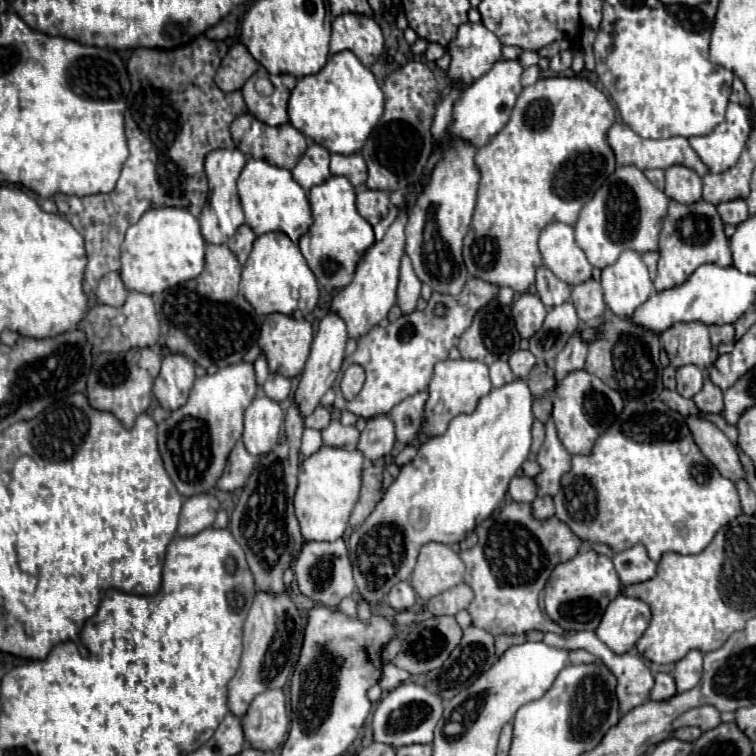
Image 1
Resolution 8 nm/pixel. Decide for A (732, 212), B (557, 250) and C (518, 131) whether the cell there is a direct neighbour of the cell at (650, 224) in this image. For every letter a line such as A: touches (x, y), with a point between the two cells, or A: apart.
A: apart
B: touches (582, 249)
C: touches (593, 194)

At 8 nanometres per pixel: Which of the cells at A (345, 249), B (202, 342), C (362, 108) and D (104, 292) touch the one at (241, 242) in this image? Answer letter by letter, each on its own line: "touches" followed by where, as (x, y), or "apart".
A: apart
B: touches (233, 253)
C: apart
D: apart

